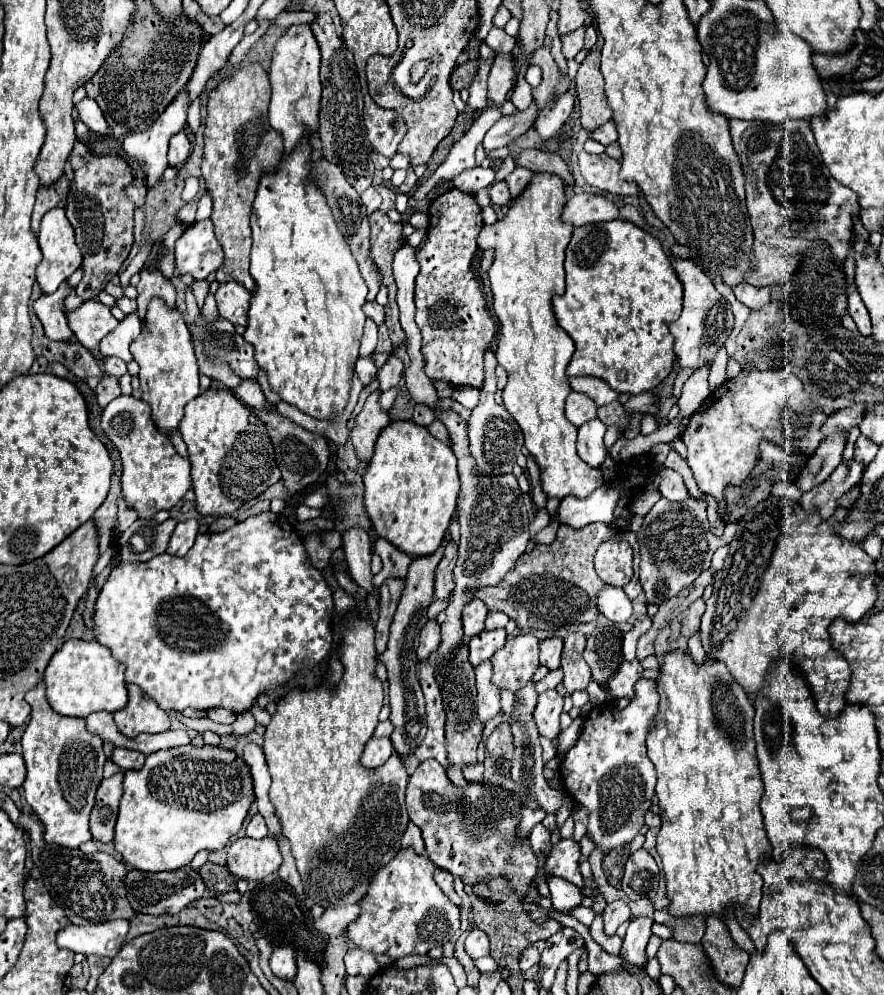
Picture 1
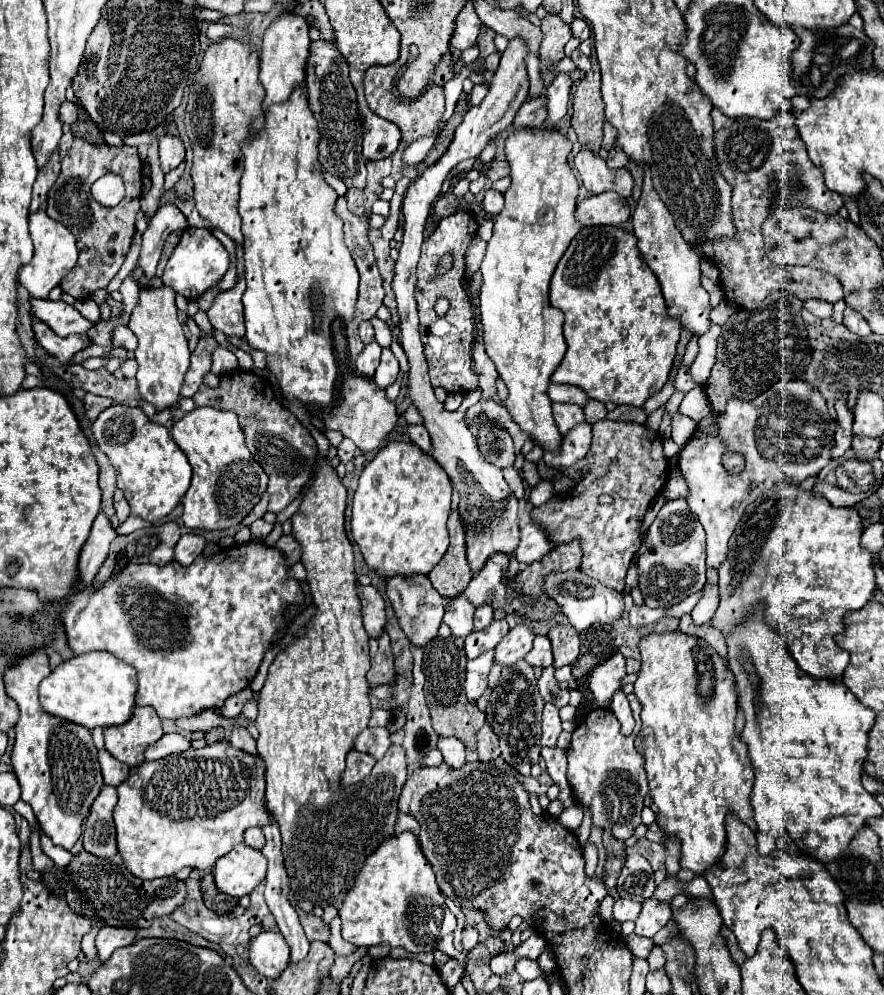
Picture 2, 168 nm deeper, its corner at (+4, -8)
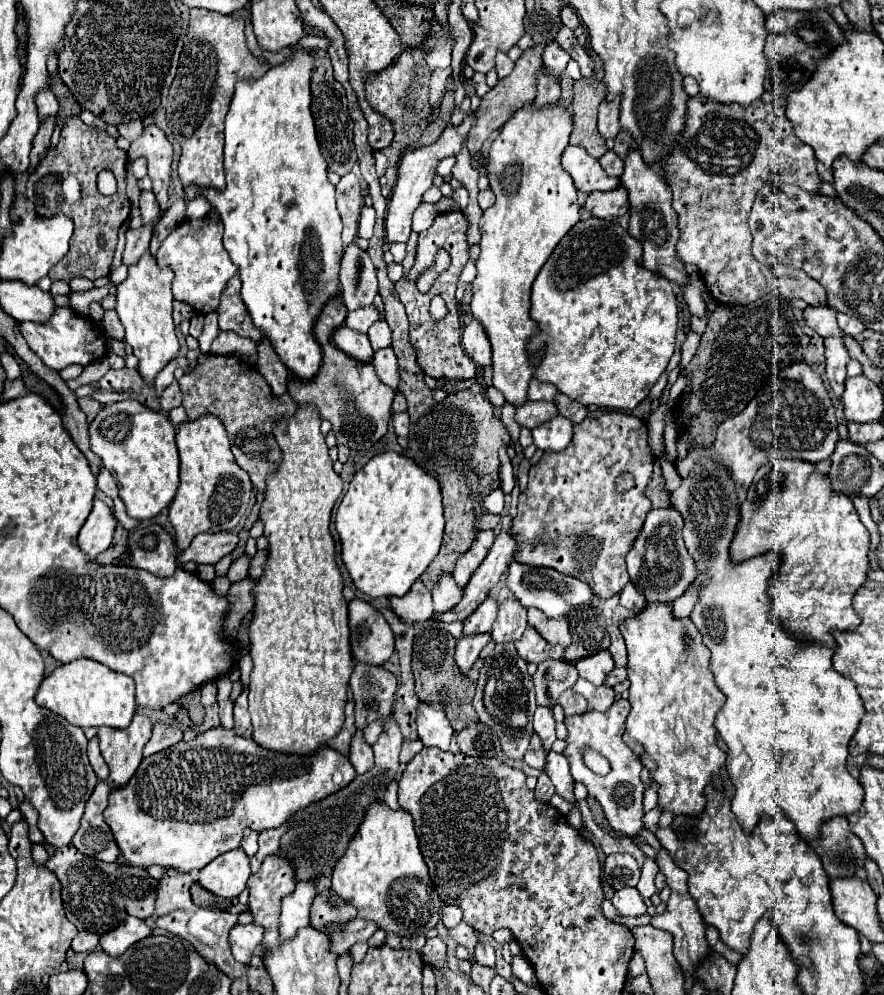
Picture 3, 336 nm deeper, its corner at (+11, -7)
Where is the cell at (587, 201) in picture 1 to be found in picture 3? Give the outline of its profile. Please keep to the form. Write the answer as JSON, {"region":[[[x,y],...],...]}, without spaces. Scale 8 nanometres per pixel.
{"region":[[[622,184],[608,192],[592,192],[584,206],[584,210],[596,218],[620,218],[628,212],[628,208],[628,192]]]}

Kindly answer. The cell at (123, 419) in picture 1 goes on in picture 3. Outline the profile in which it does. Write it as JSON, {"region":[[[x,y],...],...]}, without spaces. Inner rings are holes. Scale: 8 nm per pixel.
{"region":[[[122,400],[104,406],[90,424],[90,448],[102,458],[104,468],[116,478],[128,516],[138,520],[154,518],[172,502],[180,480],[180,460],[174,436],[176,428],[168,416],[154,412],[136,400]],[[126,426],[130,426],[128,432]]]}

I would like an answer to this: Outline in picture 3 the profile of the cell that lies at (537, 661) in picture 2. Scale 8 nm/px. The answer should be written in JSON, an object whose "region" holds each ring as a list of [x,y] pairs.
{"region":[[[528,626],[524,630],[524,636],[520,640],[514,642],[518,654],[526,660],[526,662],[534,662],[540,664],[548,658],[562,658],[564,648],[556,648],[552,644],[548,644],[532,626]]]}

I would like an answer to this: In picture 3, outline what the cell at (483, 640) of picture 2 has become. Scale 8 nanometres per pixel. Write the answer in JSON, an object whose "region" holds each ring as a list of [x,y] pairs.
{"region":[[[488,596],[478,608],[476,612],[472,612],[472,616],[468,616],[468,620],[464,620],[464,636],[470,634],[484,634],[492,630],[492,624],[496,620],[496,612],[498,612],[498,602],[494,600],[494,596]]]}

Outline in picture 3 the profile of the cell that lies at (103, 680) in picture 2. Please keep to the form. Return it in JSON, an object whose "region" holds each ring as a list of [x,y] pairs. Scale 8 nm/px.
{"region":[[[80,658],[70,664],[64,664],[56,668],[48,678],[44,678],[36,694],[36,702],[38,706],[52,710],[54,714],[62,716],[64,720],[80,728],[88,728],[88,726],[128,728],[132,716],[136,714],[134,680],[126,674],[118,674],[108,666],[88,658]]]}

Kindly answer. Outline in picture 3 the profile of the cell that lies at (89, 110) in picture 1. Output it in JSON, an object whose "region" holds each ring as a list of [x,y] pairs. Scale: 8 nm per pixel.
{"region":[[[46,88],[44,92],[40,92],[40,96],[36,96],[36,108],[38,108],[38,112],[40,112],[40,118],[44,118],[44,116],[54,116],[56,112],[58,112],[58,100],[56,100],[56,96],[52,94],[52,90],[50,88]]]}

